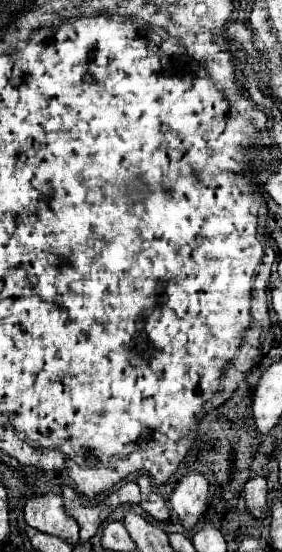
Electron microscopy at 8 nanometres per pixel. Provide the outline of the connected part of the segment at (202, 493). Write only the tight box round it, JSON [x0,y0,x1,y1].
[170,473,208,529]

